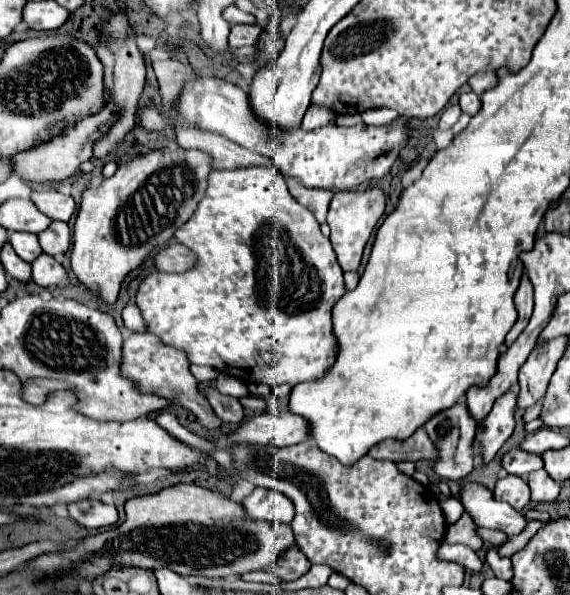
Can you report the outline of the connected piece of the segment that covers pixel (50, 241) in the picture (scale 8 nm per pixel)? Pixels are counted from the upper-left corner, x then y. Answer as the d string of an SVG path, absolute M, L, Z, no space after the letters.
M53 220L51 226L39 234L39 244L41 244L41 248L43 248L47 254L51 254L51 256L57 256L57 254L67 252L69 242L71 242L69 226L67 226L65 222L59 222L59 220Z

